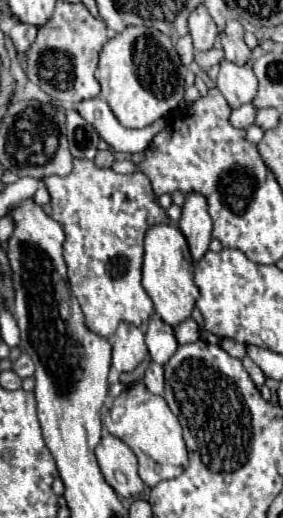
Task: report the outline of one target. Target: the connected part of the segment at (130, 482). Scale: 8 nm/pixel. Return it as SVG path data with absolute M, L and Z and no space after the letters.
M104 433L96 447L96 459L106 483L118 497L138 497L144 491L146 485L138 477L138 459L122 439Z

